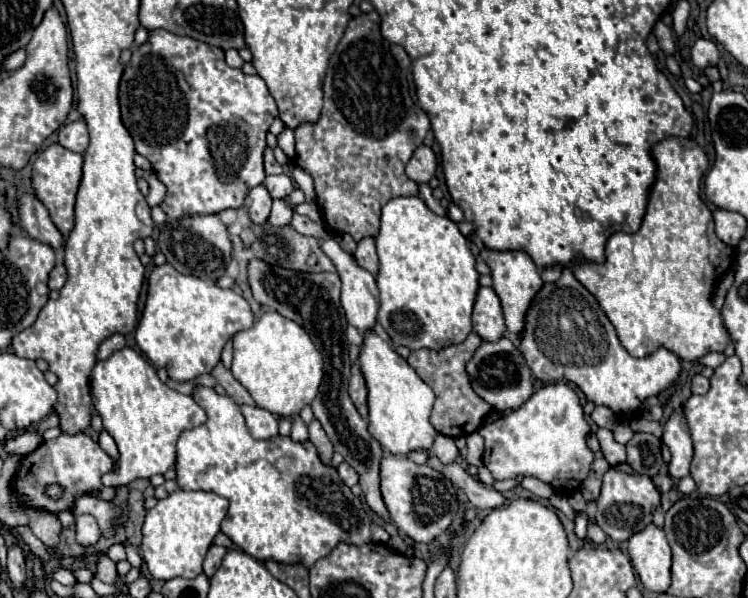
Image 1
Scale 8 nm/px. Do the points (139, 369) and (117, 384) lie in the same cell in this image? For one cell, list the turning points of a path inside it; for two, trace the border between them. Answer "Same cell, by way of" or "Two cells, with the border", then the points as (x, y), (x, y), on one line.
Same cell, by way of (127, 367)

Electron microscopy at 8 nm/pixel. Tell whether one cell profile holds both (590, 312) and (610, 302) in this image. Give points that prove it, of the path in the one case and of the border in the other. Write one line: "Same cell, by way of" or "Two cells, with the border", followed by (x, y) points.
Two cells, with the border (572, 268), (575, 277), (595, 297), (601, 309), (609, 318), (609, 321), (615, 326), (621, 345), (633, 357), (650, 357), (661, 347), (673, 352)

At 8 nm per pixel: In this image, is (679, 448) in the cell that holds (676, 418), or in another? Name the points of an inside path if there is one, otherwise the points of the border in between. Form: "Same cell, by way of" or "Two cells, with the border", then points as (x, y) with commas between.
Same cell, by way of (682, 445)

